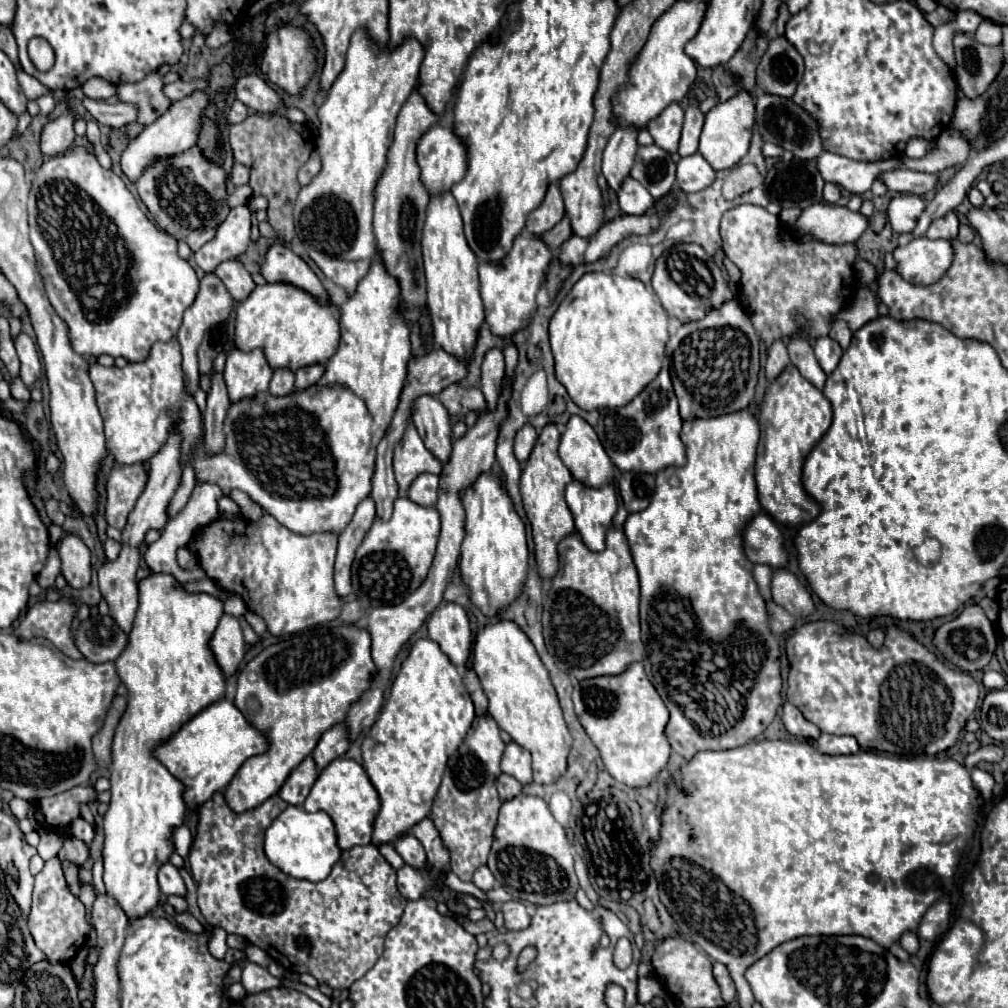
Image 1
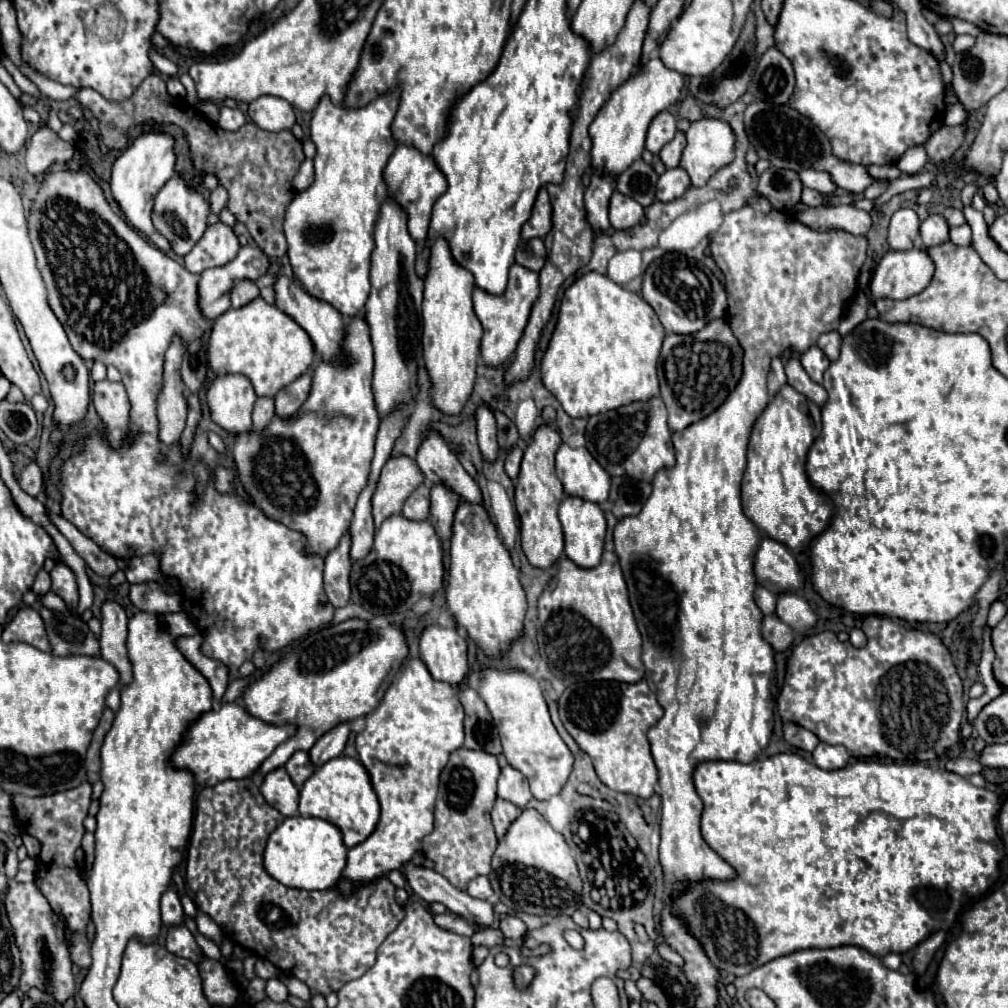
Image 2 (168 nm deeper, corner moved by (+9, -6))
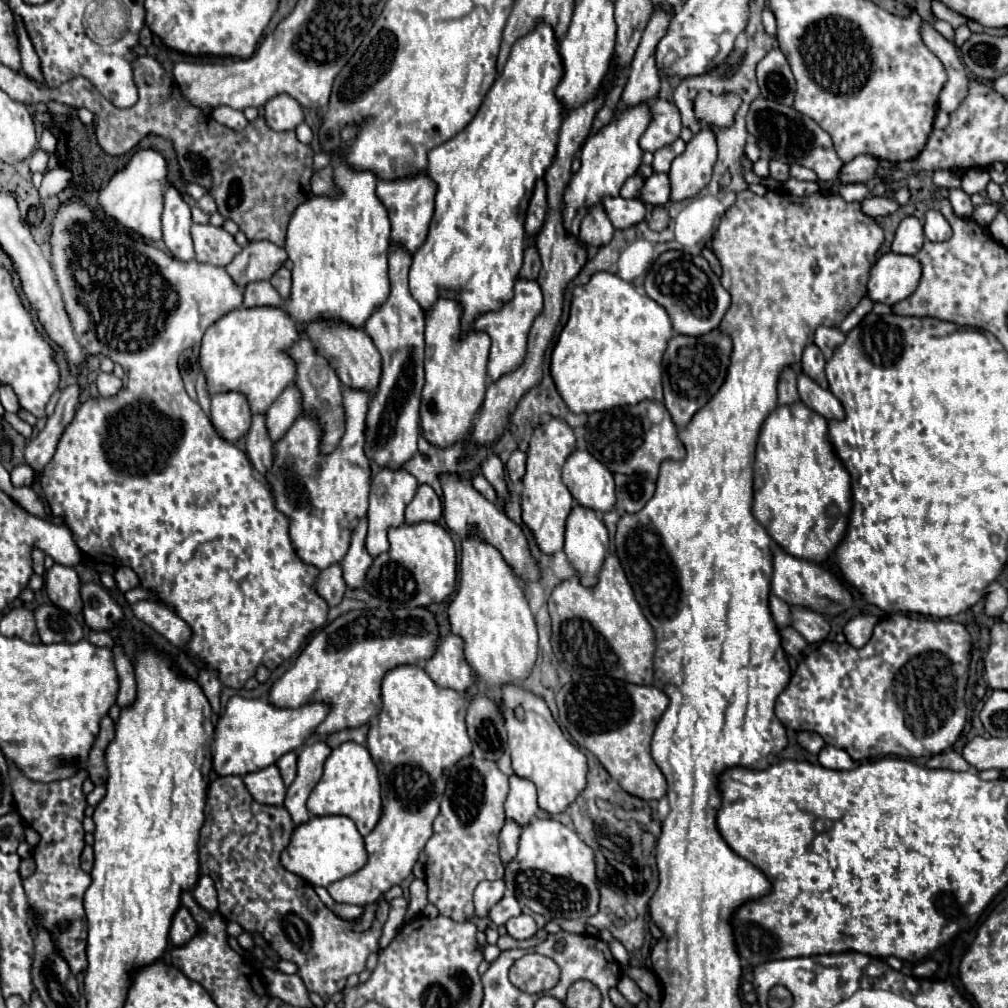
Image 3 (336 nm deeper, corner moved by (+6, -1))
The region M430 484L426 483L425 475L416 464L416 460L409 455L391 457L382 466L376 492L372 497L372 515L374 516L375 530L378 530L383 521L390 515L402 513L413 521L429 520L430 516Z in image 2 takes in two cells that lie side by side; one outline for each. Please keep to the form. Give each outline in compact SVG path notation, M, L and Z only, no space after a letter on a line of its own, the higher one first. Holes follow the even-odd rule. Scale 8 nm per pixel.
M399 455L386 461L372 497L375 530L379 529L387 517L401 512L406 498L421 483L426 483L425 475L415 458Z
M421 483L406 498L401 509L402 515L413 521L429 520L430 516L430 484Z

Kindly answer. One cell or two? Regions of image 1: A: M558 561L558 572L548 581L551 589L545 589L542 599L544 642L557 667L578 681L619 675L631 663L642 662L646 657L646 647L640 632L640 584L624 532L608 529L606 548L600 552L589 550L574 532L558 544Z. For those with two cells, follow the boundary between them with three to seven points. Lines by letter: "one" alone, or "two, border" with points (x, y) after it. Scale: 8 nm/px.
A: one

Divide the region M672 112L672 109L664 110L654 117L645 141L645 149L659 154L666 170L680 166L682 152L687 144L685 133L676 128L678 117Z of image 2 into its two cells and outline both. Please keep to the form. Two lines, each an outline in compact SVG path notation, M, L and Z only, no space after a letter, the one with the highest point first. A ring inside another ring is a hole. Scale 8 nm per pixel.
M672 109L664 110L658 113L650 123L645 141L645 149L650 153L659 154L662 148L670 143L677 133L676 123L678 117L676 113L672 115L672 112Z
M677 130L677 133L672 138L672 141L666 144L659 153L659 158L663 161L666 170L675 169L680 166L682 152L684 151L686 144L687 137L685 133Z

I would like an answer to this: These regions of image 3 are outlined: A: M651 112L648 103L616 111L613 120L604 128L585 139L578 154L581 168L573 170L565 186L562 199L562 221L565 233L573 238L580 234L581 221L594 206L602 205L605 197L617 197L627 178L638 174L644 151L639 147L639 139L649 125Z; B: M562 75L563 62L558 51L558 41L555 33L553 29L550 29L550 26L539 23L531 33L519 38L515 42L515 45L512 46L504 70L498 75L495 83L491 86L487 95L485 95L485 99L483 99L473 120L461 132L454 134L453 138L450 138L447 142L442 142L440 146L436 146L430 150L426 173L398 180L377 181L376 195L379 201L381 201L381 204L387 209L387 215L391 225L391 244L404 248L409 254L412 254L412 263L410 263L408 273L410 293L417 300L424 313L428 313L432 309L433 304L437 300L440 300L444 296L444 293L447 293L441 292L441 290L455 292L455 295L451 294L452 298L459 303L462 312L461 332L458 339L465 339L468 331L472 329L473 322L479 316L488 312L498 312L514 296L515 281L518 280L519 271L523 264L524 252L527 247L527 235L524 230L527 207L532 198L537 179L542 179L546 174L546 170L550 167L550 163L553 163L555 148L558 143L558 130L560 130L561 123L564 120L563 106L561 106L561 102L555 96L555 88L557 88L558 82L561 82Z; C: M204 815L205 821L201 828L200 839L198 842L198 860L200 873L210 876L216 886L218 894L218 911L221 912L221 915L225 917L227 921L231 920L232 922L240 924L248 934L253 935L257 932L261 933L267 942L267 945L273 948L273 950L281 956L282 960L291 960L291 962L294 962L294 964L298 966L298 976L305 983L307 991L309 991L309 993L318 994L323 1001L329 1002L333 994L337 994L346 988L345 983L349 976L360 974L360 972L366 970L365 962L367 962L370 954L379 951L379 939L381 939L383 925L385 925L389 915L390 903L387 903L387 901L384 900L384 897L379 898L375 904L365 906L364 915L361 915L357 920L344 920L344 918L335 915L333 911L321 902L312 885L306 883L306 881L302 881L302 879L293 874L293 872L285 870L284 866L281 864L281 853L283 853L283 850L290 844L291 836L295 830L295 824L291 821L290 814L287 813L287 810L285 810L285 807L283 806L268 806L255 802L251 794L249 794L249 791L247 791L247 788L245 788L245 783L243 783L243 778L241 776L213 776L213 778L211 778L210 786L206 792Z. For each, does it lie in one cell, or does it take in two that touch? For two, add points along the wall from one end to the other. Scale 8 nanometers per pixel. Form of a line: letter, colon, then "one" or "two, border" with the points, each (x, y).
A: one
B: two, border (426, 173), (434, 187), (433, 212), (424, 241), (413, 254)
C: one

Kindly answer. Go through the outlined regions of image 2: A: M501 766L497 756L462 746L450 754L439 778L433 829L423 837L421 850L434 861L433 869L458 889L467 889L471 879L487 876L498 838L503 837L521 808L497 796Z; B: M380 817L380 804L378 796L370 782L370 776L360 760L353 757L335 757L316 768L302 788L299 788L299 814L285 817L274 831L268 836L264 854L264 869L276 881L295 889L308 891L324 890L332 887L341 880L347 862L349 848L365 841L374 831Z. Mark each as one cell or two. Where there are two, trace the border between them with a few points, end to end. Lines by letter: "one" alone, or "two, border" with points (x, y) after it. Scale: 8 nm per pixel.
A: two, border (497, 796), (490, 807), (489, 815), (494, 832), (499, 837)
B: two, border (298, 814), (302, 816), (312, 815), (331, 822), (341, 832), (342, 841), (348, 848)

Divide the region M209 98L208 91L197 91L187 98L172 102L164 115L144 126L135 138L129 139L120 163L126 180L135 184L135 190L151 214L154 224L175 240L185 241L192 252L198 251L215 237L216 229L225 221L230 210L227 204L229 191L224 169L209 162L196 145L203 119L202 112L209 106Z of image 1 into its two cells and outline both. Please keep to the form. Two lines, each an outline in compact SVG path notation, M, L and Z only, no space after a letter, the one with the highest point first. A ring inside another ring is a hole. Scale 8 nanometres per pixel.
M197 91L187 98L172 102L164 115L158 117L153 123L144 126L144 129L135 138L129 139L127 148L121 155L120 163L126 180L136 184L144 171L160 159L185 153L193 145L196 145L199 130L201 130L201 120L203 119L202 112L209 106L209 98L208 91Z
M197 145L185 153L160 159L136 181L136 191L158 228L175 240L185 241L192 252L215 237L216 229L229 214L226 176L220 165L204 157Z

